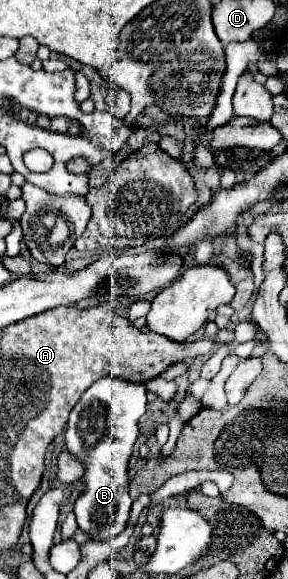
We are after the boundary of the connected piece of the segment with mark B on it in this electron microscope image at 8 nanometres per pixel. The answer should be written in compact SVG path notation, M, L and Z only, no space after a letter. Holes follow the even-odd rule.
M102 376L96 384L92 384L82 394L78 404L70 412L68 428L76 428L76 430L66 430L66 446L72 454L78 454L78 458L86 464L86 474L82 478L84 480L84 492L78 496L76 504L74 504L74 514L76 514L78 528L82 532L86 532L92 540L108 542L126 528L126 522L128 522L128 516L130 516L130 506L132 506L132 498L128 494L128 460L130 460L130 454L134 450L134 442L140 434L138 432L138 418L144 412L146 412L146 388L142 384L136 384L136 382L126 382L118 376ZM86 430L98 432L100 440L96 444L86 444L84 442Z

